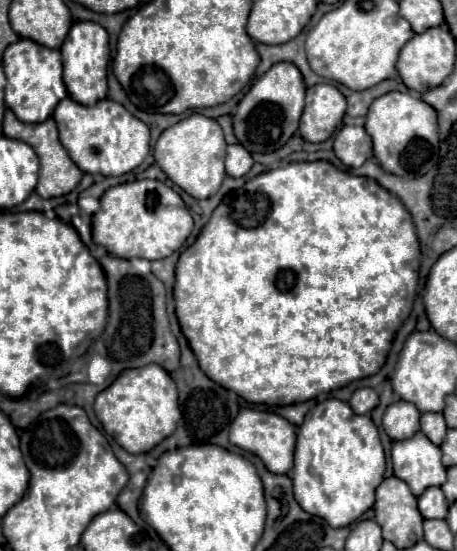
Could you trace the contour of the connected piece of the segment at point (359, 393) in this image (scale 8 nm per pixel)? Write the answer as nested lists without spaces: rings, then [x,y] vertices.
[[[359,388],[353,392],[349,404],[355,410],[355,414],[369,414],[379,404],[379,396],[373,388]]]

